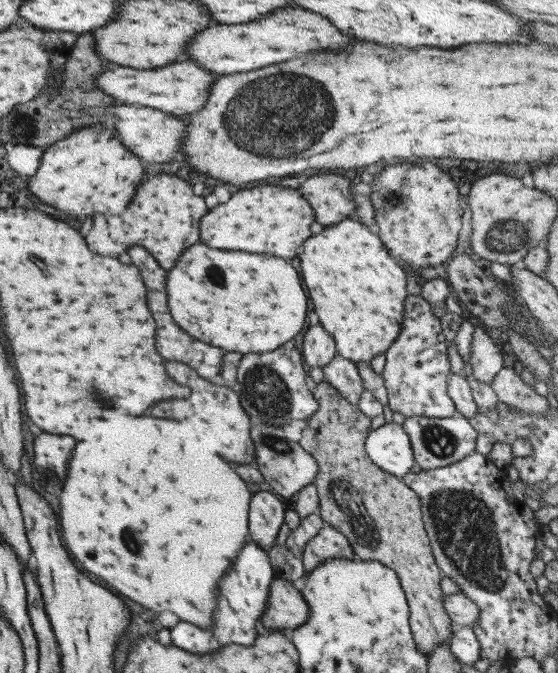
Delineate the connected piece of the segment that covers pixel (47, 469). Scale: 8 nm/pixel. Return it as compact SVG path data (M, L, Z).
M38 434L34 437L34 466L42 468L42 478L46 478L40 486L40 490L46 490L46 484L58 484L66 478L66 462L72 454L72 446L76 446L76 440L70 436L54 436L54 434Z

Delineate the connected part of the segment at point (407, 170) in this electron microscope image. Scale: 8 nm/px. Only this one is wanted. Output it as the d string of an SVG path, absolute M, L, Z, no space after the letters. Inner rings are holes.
M428 162L426 166L416 166L416 164L386 166L384 170L376 174L372 182L370 202L374 207L375 224L380 226L380 230L376 230L378 235L392 256L398 256L400 260L404 260L402 267L407 270L420 272L423 268L430 268L430 266L440 267L445 260L451 258L452 252L456 250L464 210L458 204L458 186L438 166L428 164Z

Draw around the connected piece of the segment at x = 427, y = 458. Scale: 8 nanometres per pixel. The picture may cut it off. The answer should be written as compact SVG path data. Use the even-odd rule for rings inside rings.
M454 415L440 418L409 416L401 425L409 436L416 464L422 470L448 466L476 452L476 439L479 432L476 432L469 419L464 416Z

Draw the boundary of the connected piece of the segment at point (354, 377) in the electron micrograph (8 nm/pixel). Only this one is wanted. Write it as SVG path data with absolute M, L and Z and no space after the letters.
M337 354L325 367L322 367L322 370L324 380L338 389L346 400L357 406L365 389L357 364Z

